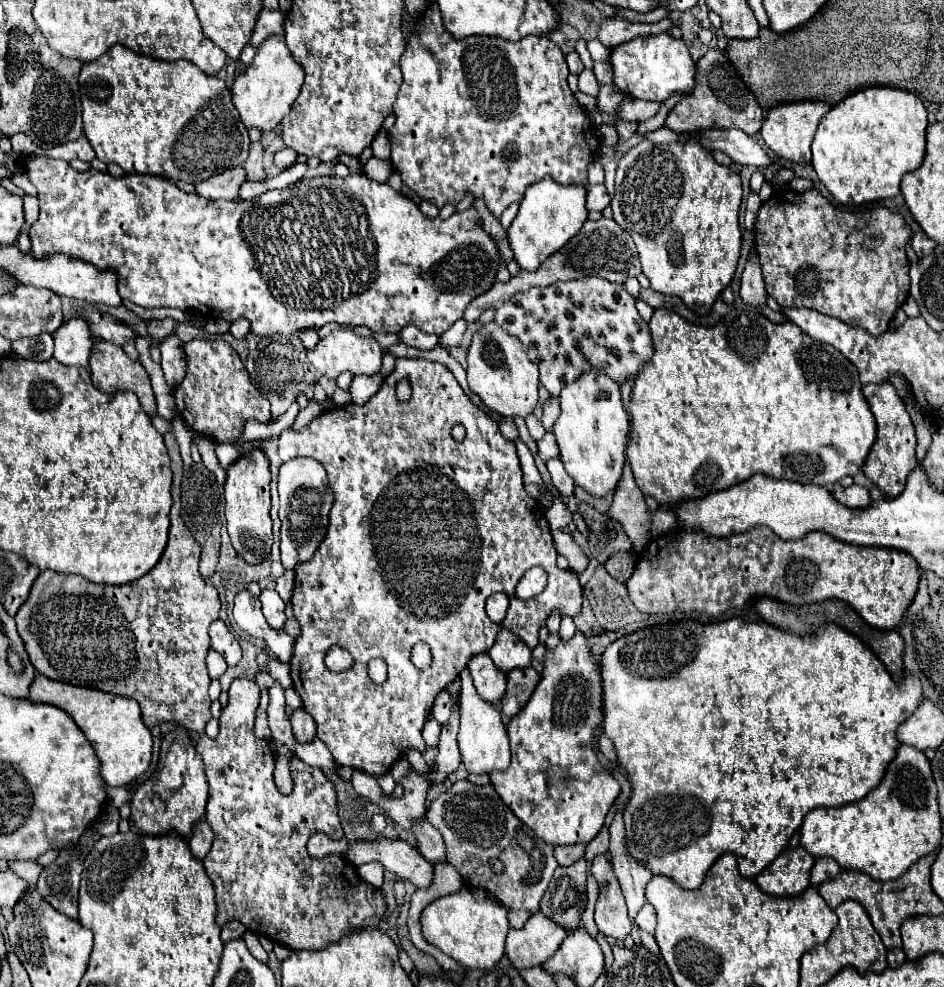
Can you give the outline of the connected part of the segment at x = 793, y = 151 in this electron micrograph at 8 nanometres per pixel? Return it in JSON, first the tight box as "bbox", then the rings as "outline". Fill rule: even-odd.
{"bbox":[761,101,831,163],"outline":[[[795,101],[795,103],[783,103],[777,107],[771,107],[765,115],[765,123],[761,127],[761,137],[767,143],[767,147],[781,155],[783,159],[797,161],[797,163],[809,163],[811,161],[811,143],[813,135],[817,131],[819,121],[825,117],[825,113],[831,109],[831,105],[823,101]]]}

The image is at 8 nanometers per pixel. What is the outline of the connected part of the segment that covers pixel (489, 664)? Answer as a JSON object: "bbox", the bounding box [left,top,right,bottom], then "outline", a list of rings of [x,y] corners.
{"bbox":[467,653,507,705],"outline":[[[487,653],[471,655],[467,669],[471,673],[471,679],[473,679],[477,693],[485,701],[497,705],[501,701],[501,697],[505,695],[505,685],[507,685],[505,673],[495,669],[495,663],[491,661],[491,657],[487,657]]]}

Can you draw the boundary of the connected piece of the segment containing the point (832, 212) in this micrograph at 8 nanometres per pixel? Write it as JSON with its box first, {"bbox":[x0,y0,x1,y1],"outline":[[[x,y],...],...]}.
{"bbox":[753,189,911,337],"outline":[[[775,189],[773,195],[761,205],[753,231],[765,289],[781,307],[815,309],[823,315],[837,317],[851,327],[861,327],[869,335],[877,337],[889,329],[895,311],[909,295],[909,259],[905,243],[911,229],[899,213],[893,213],[887,207],[841,211],[833,207],[817,189],[805,193]]]}

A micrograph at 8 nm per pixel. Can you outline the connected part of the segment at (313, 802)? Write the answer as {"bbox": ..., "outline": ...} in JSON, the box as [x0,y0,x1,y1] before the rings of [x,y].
{"bbox":[197,681,387,951],"outline":[[[233,681],[231,683],[231,689],[229,689],[229,703],[227,707],[223,707],[223,713],[219,717],[219,735],[215,739],[209,739],[209,737],[199,737],[197,741],[197,751],[201,753],[203,757],[203,763],[205,763],[205,775],[207,775],[207,781],[209,781],[209,801],[207,801],[207,807],[205,807],[205,819],[207,823],[211,825],[213,833],[215,833],[215,839],[213,839],[213,845],[211,845],[211,851],[207,853],[207,857],[203,859],[203,865],[207,869],[207,875],[211,877],[213,885],[215,885],[215,893],[217,893],[217,907],[219,907],[219,913],[217,913],[217,925],[223,927],[227,921],[241,921],[249,931],[257,933],[257,935],[265,935],[265,937],[271,937],[275,943],[283,943],[287,945],[289,949],[293,951],[301,951],[301,949],[323,949],[327,947],[327,943],[333,943],[337,939],[341,939],[343,935],[359,929],[359,927],[377,927],[385,909],[387,909],[387,903],[385,903],[385,897],[381,893],[381,889],[373,887],[371,883],[365,885],[365,881],[361,881],[363,885],[351,885],[347,881],[347,875],[343,873],[345,869],[345,859],[339,857],[339,855],[327,855],[323,859],[315,859],[307,853],[307,839],[311,837],[311,833],[315,831],[323,831],[327,833],[331,839],[339,839],[343,837],[343,829],[341,829],[341,823],[339,823],[339,817],[337,817],[337,793],[335,793],[335,785],[325,777],[325,773],[319,769],[319,767],[311,767],[307,763],[303,763],[301,759],[293,757],[289,761],[289,769],[291,769],[291,777],[293,777],[293,791],[289,795],[283,795],[279,793],[279,789],[275,789],[275,783],[273,783],[273,769],[275,769],[275,753],[271,749],[271,741],[265,741],[265,739],[257,739],[255,733],[253,733],[253,727],[255,727],[255,711],[259,707],[259,687],[255,681]]]}

